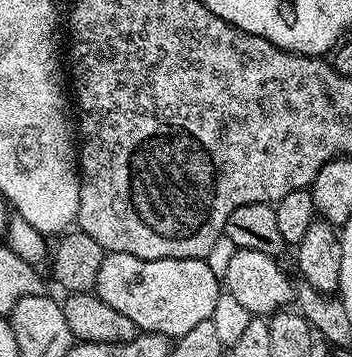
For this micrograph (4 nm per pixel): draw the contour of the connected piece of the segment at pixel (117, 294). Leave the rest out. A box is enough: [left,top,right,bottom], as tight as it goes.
[94,252,222,339]

